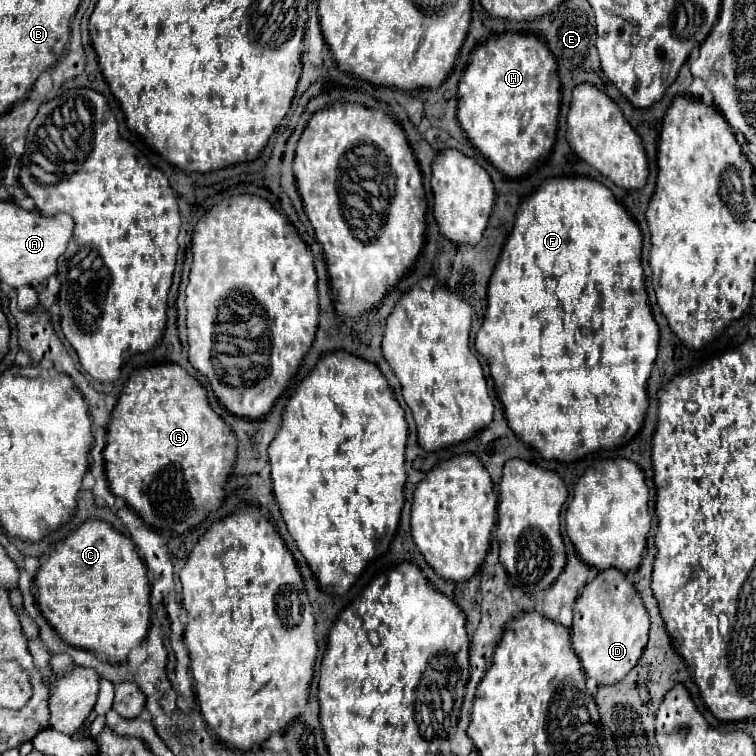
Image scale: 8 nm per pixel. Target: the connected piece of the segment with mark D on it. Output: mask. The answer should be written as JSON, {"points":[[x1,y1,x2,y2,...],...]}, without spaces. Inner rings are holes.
{"points":[[610,568,598,572,596,578,584,586,580,598,576,600,572,648,576,650,576,656,580,658,588,678,594,678,604,686,616,684,638,664,648,640,648,630,648,612,642,606,636,588,626,580,624,572]]}

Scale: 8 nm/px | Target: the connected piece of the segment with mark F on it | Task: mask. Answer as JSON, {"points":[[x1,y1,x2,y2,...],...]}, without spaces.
{"points":[[584,176,572,178,548,178,532,196,528,196,516,214,514,228,502,248,500,260,494,268,494,274,488,284,488,310,482,328,476,334,476,350,490,360,490,374,496,384,496,392,504,404,508,426,516,432,516,436,526,442,528,446,536,448,544,460,558,460,558,462,576,462,596,450,616,448,638,434,644,424,644,416,648,410,648,392,646,384,656,360,658,352,658,324,652,318,648,308,648,296,644,288,642,264,640,264,640,250,642,250,642,234,626,212,626,208,616,202,614,194,600,182]]}

